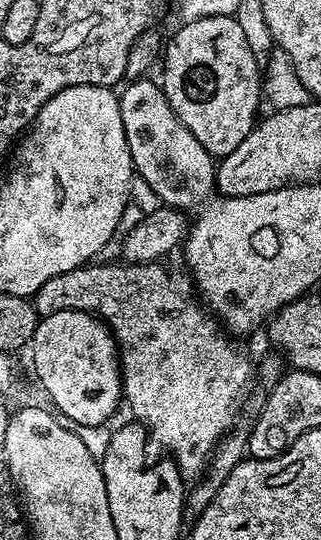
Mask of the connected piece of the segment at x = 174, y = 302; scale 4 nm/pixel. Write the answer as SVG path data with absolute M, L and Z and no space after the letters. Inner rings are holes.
M88 262L81 268L49 278L33 297L40 317L57 314L61 310L90 312L99 317L115 338L119 349L119 372L123 376L122 399L131 407L136 421L147 429L150 439L164 448L174 460L184 481L195 482L206 473L211 453L219 441L236 427L239 403L253 380L253 360L221 327L220 321L201 303L197 289L186 271L166 268L166 263L99 264Z

